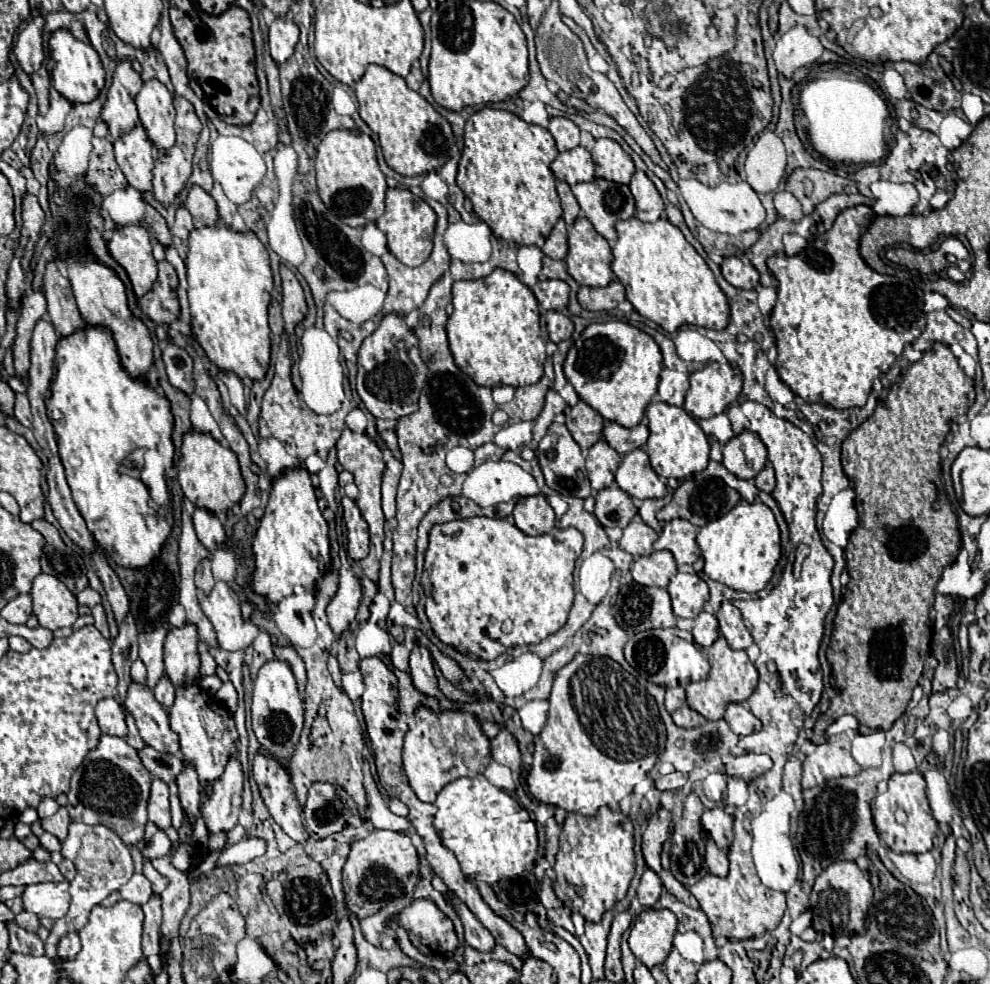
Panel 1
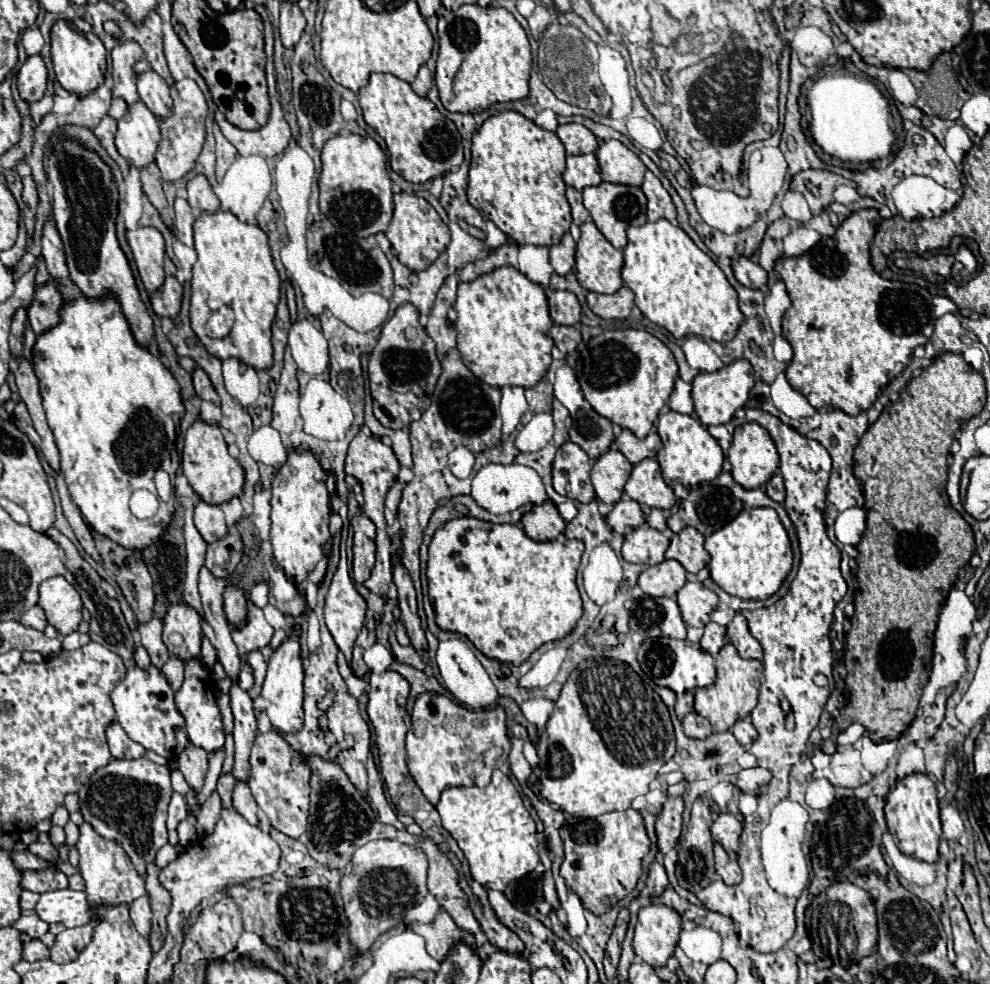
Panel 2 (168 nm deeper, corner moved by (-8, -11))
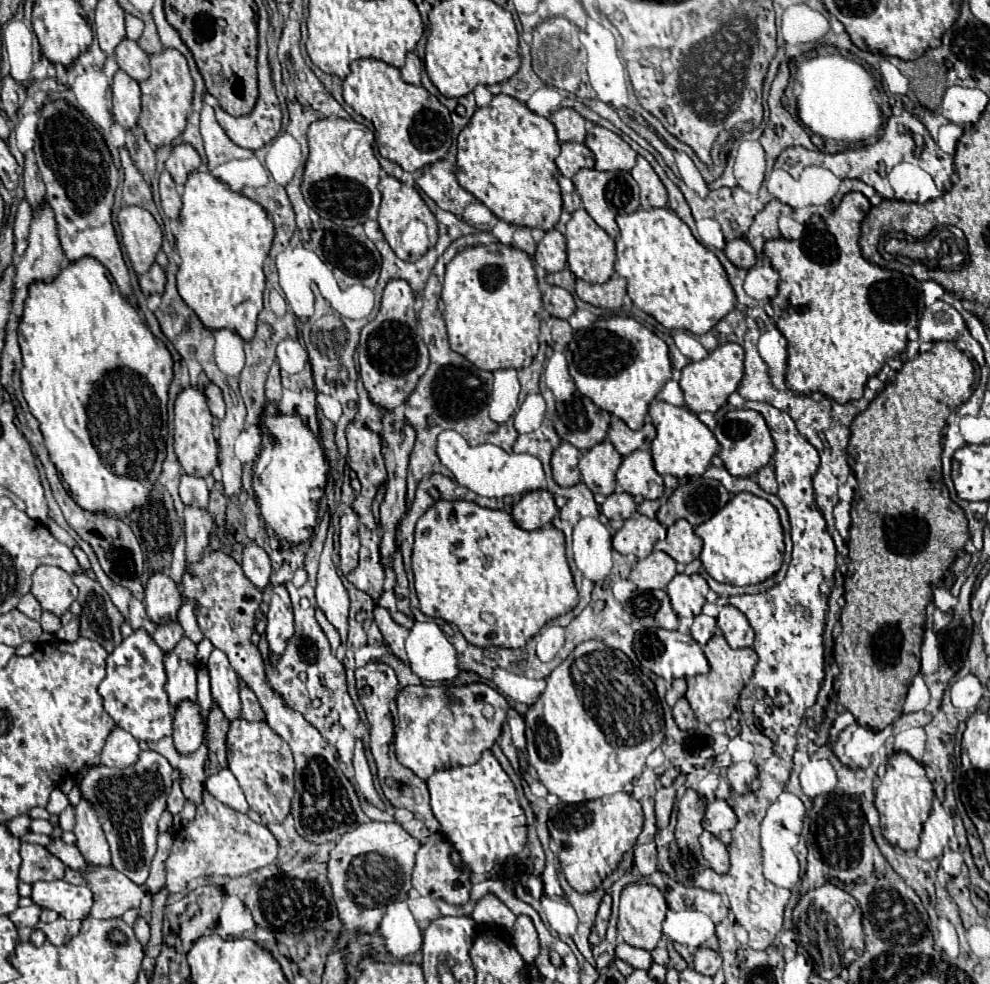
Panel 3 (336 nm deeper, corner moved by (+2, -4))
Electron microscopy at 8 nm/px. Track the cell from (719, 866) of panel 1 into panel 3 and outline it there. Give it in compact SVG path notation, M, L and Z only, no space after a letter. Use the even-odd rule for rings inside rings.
M704 831L700 835L700 845L702 845L702 855L710 863L710 867L716 873L728 873L730 861L728 861L728 849L722 841L718 841L712 833Z

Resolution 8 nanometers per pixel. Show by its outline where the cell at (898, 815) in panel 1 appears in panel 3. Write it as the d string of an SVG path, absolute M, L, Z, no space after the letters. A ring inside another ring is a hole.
M894 753L888 757L886 773L876 789L876 809L880 813L882 835L902 851L916 851L920 845L922 825L932 809L932 781L926 777L924 767L914 761L908 753Z

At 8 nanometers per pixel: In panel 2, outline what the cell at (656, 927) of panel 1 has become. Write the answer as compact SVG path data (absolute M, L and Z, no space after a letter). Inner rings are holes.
M648 904L640 908L634 928L632 948L640 960L650 966L664 966L674 954L680 934L680 916L666 904Z

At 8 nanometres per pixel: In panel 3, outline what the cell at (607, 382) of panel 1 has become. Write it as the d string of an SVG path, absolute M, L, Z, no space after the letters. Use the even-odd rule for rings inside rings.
M608 317L576 333L576 353L570 361L570 375L578 391L596 407L622 419L630 429L640 429L648 405L672 377L668 345L632 317Z

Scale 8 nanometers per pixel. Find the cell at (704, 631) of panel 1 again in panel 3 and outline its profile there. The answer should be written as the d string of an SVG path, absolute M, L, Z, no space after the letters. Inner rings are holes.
M698 615L694 617L694 623L690 627L690 635L698 641L700 647L704 647L708 643L708 639L714 635L716 631L716 619L714 617L708 617L708 615Z

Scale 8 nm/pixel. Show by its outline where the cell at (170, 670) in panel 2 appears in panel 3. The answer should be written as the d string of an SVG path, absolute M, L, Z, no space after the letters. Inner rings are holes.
M172 621L172 623L166 623L166 625L160 625L154 633L154 643L164 651L164 653L170 653L178 641L182 639L182 627L178 621Z

